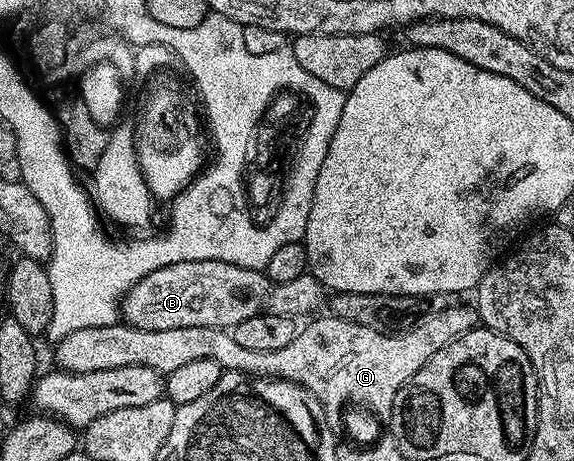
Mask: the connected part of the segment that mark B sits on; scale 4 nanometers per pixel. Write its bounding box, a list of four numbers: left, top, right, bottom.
[120,260,272,330]

